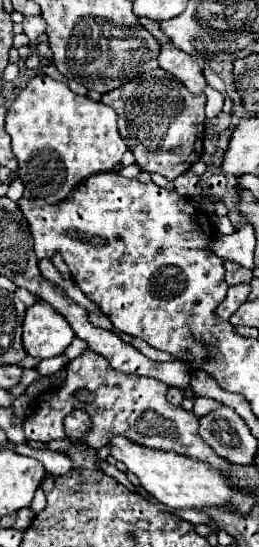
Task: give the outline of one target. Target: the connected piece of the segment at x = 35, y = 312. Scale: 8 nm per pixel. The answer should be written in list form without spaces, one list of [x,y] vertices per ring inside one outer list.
[[[35,302],[25,312],[23,348],[35,358],[53,358],[65,352],[75,338],[69,322],[47,302]]]

